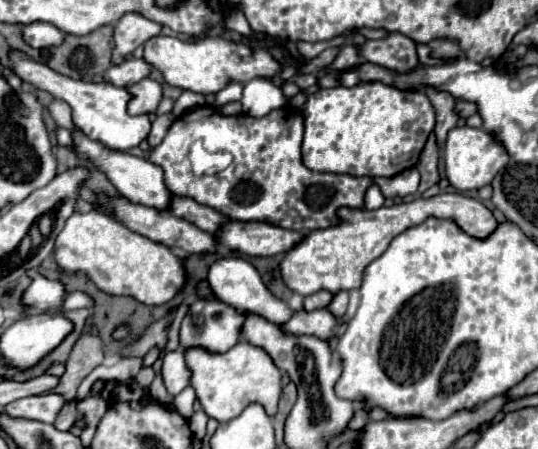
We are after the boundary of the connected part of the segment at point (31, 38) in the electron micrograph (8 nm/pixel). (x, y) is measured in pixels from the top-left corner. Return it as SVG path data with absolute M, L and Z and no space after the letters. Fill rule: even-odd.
M31 23L23 27L23 39L35 49L47 47L61 47L65 43L65 33L51 23Z

